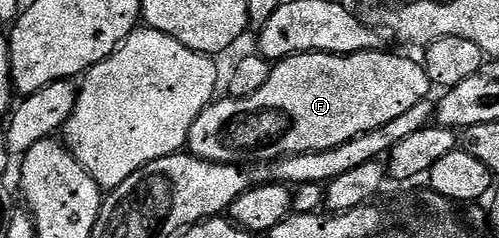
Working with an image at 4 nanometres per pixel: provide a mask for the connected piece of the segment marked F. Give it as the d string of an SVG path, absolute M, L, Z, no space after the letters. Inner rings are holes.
M370 51L351 55L296 53L293 57L278 61L270 68L267 83L263 83L255 95L226 96L225 101L214 100L201 112L189 132L188 152L220 165L249 167L254 163L274 161L296 153L327 151L367 131L375 131L383 127L383 123L391 123L391 119L411 111L415 103L430 96L431 82L424 64L420 60L412 61L409 57L389 52Z

